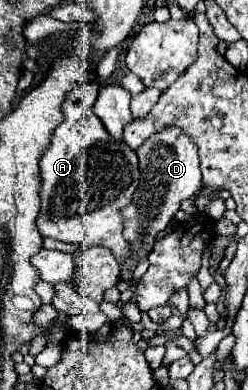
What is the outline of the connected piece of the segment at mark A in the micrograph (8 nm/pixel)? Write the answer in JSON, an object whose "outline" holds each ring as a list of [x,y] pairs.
{"outline":[[[84,83],[66,95],[62,103],[62,123],[52,131],[48,151],[40,159],[40,213],[36,219],[36,227],[42,237],[52,237],[64,243],[80,243],[84,247],[104,245],[114,251],[114,257],[120,263],[120,277],[130,281],[132,271],[124,263],[128,255],[128,241],[122,237],[122,215],[120,209],[132,201],[132,195],[138,187],[138,157],[136,151],[126,147],[124,141],[116,141],[108,135],[102,121],[94,115],[92,105],[98,95],[98,83]]]}

